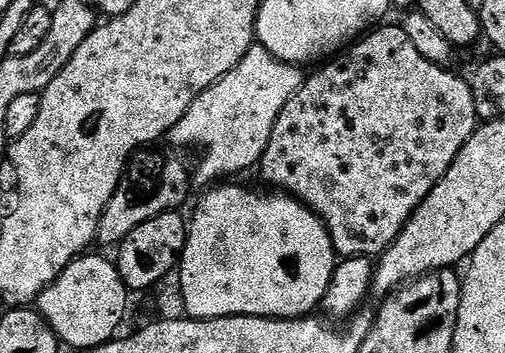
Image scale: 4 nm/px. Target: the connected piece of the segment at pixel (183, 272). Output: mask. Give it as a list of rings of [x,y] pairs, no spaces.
[[[219,183],[208,188],[204,192],[207,194],[196,203],[195,214],[189,217],[187,242],[177,266],[180,273],[181,293],[184,295],[186,316],[197,321],[211,321],[215,317],[276,317],[288,321],[294,317],[314,314],[323,304],[323,296],[333,279],[333,271],[337,264],[337,254],[327,226],[309,206],[301,204],[295,197],[288,197],[282,191],[258,193],[255,189],[242,189],[239,185],[231,184],[235,183]]]

